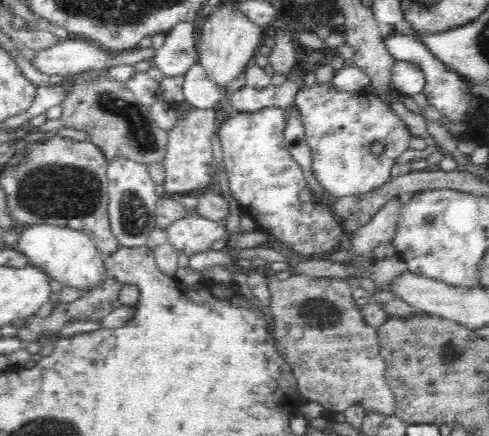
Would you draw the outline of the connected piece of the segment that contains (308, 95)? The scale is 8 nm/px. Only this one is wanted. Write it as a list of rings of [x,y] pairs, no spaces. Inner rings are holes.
[[[316,83],[311,87],[301,85],[299,87],[297,95],[295,96],[294,104],[300,111],[302,124],[304,125],[306,131],[306,138],[311,148],[312,162],[310,162],[310,167],[312,167],[312,175],[314,175],[314,179],[316,179],[316,182],[320,184],[320,187],[322,187],[324,191],[326,190],[326,192],[328,192],[328,194],[330,194],[332,198],[339,199],[347,196],[362,196],[363,194],[368,194],[369,192],[380,188],[383,184],[386,184],[386,182],[391,179],[390,170],[392,170],[392,167],[394,166],[394,164],[396,164],[396,160],[398,160],[398,157],[405,150],[409,149],[410,139],[414,137],[409,131],[409,128],[406,126],[406,123],[390,108],[390,106],[386,102],[380,100],[378,97],[374,97],[374,95],[367,93],[364,90],[356,92],[338,92],[334,90],[334,87],[332,87],[332,83]],[[375,142],[379,142],[380,144],[382,144],[382,152],[374,153],[374,151],[372,151],[372,146]]]

